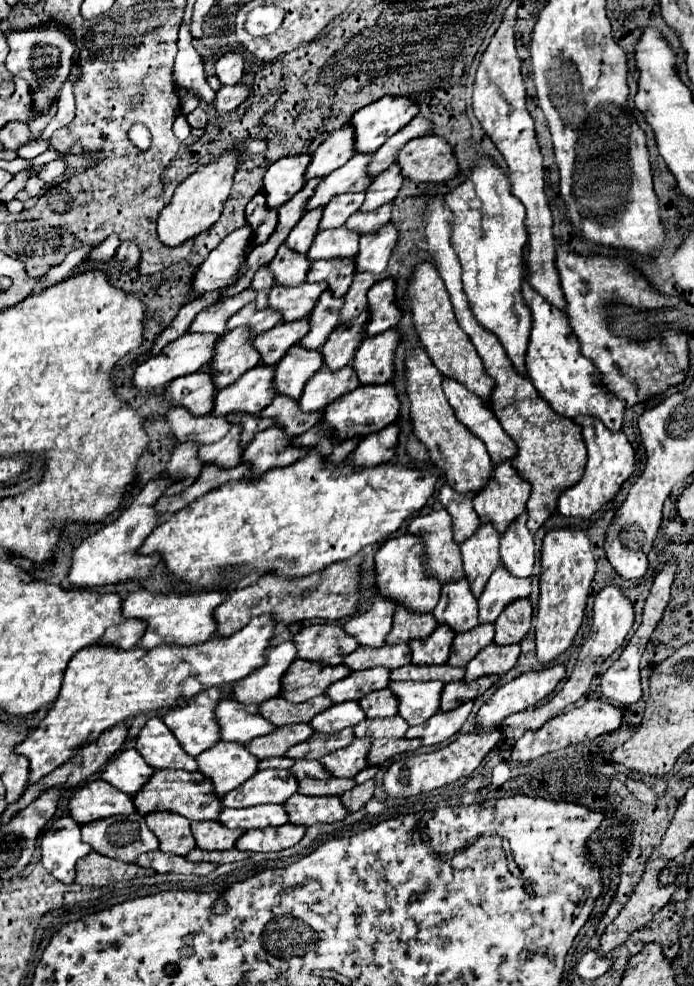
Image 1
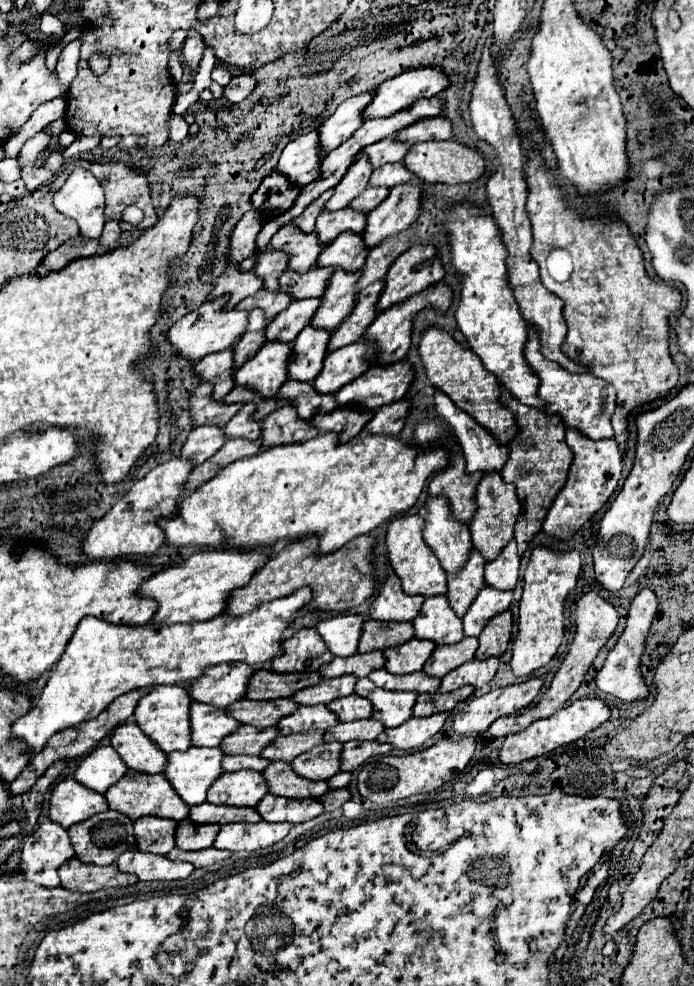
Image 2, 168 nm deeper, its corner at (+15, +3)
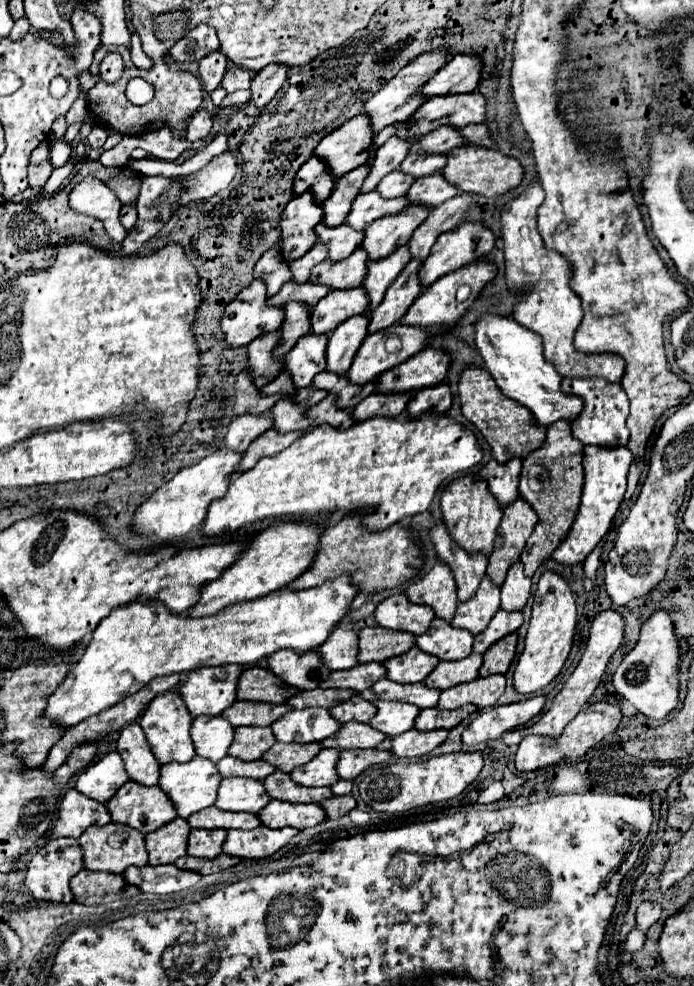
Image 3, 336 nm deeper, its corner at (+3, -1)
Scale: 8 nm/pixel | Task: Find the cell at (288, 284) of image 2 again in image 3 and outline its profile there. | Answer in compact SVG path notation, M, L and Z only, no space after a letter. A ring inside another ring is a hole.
M356 248L354 254L338 262L324 260L312 270L310 282L322 282L334 290L356 288L364 282L366 260L368 260L368 254L364 254L364 248Z

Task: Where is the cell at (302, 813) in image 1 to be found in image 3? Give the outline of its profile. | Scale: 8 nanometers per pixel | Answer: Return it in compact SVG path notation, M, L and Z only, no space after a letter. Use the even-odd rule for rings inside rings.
M270 800L264 810L258 812L260 822L268 828L284 828L292 826L298 830L306 830L318 826L326 820L326 812L318 804L292 804L292 802L276 802Z

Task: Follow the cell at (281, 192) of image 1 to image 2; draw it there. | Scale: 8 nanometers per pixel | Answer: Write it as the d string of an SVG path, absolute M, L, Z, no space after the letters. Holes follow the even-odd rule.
M308 132L290 144L280 154L276 164L276 172L288 176L288 180L296 186L310 184L318 176L320 154L318 154L318 134Z

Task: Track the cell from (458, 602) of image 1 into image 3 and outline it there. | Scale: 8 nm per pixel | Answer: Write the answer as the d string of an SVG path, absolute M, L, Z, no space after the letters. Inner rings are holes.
M434 618L428 632L416 638L416 646L422 652L448 662L466 658L472 652L472 642L474 638L468 630L454 628L450 622L440 618Z

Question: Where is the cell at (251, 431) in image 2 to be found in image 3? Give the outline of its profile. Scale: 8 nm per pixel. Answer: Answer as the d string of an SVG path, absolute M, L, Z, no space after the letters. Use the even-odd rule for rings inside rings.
M284 398L280 400L272 410L274 414L274 426L280 428L280 430L310 430L312 428L312 422L306 418L306 412L308 408L302 408L294 402L290 402L290 398Z

